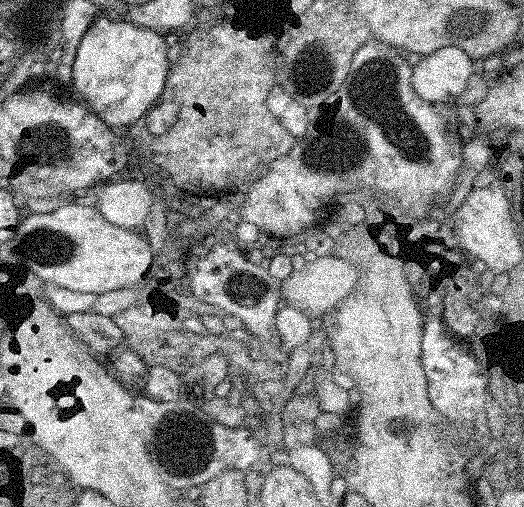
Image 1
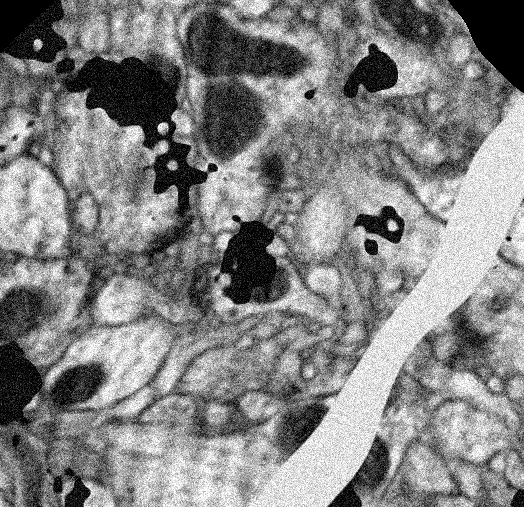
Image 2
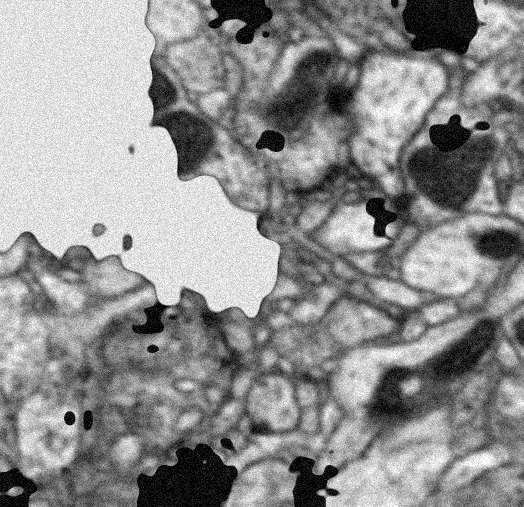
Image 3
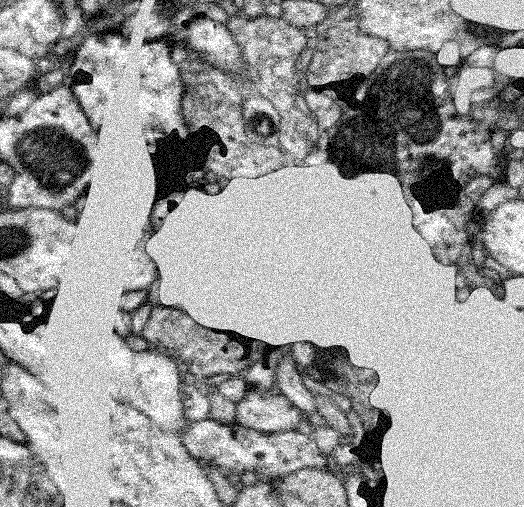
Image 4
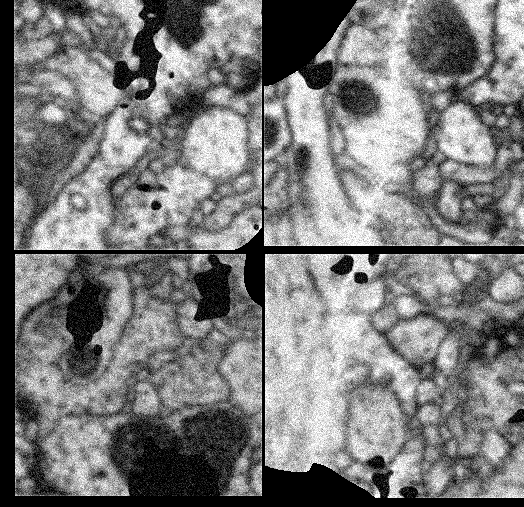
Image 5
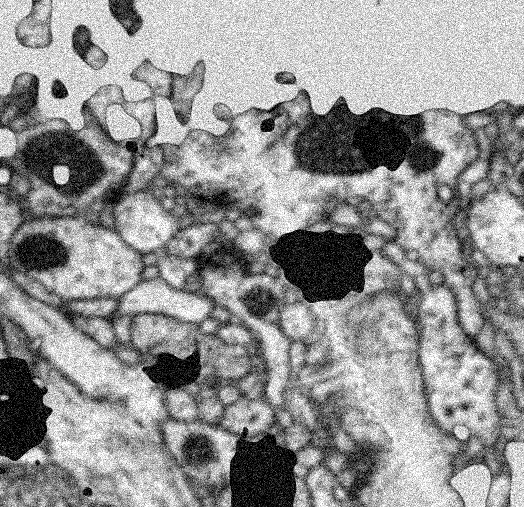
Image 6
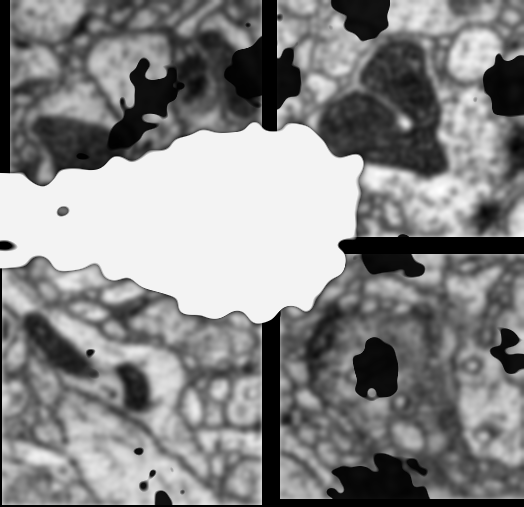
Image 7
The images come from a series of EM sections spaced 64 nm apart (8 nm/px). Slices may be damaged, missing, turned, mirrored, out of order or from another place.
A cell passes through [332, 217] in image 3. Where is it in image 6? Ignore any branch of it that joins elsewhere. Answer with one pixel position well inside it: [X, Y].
[140, 219]

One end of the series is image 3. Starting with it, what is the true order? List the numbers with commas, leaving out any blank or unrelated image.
3, 7, 5, 4, 6, 2, 1

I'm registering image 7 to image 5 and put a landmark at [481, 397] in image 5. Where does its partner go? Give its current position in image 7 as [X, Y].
[353, 399]

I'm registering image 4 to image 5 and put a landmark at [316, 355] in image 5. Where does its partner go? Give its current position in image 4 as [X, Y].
[184, 468]

